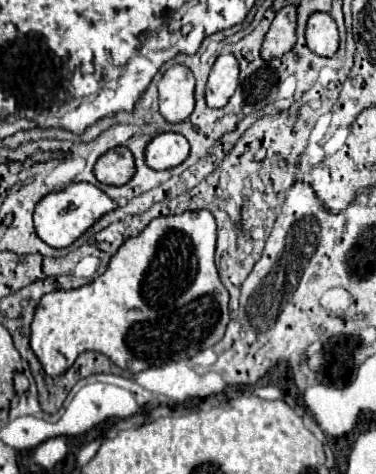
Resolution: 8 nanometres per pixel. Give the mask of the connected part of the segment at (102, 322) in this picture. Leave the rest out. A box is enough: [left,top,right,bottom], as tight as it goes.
[30,210,228,376]

